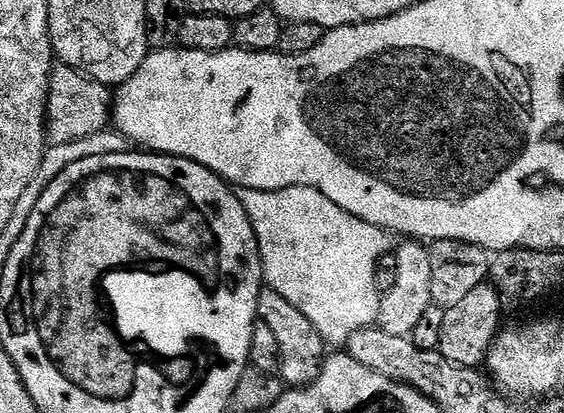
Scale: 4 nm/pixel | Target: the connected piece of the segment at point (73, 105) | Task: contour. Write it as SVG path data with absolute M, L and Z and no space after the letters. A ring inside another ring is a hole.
M63 64L53 65L50 84L48 85L48 103L46 104L46 138L51 145L70 144L70 140L82 140L86 136L94 136L98 132L109 129L112 116L112 103L114 94L107 86L100 82L95 82L87 74L70 68Z

